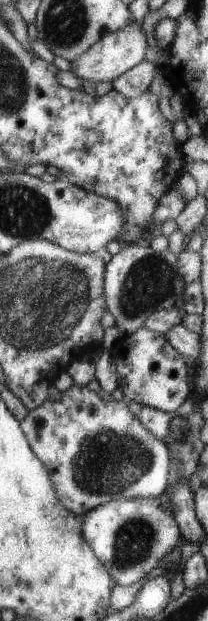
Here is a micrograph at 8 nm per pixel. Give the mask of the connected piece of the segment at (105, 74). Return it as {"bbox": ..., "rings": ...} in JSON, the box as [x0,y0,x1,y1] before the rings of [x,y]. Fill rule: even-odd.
{"bbox":[72,21,148,83],"rings":[[[140,21],[128,23],[120,31],[111,31],[94,46],[90,47],[84,55],[80,55],[76,61],[72,62],[74,73],[83,81],[94,81],[94,83],[115,82],[121,75],[134,69],[146,59],[148,55],[148,37],[144,32],[144,25]]]}

